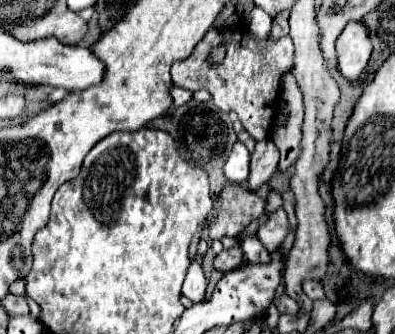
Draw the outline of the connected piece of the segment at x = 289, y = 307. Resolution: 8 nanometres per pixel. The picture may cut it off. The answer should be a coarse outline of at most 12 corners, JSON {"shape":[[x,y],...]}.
{"shape":[[281,296],[277,306],[281,314],[299,314],[299,304],[289,296]]}

